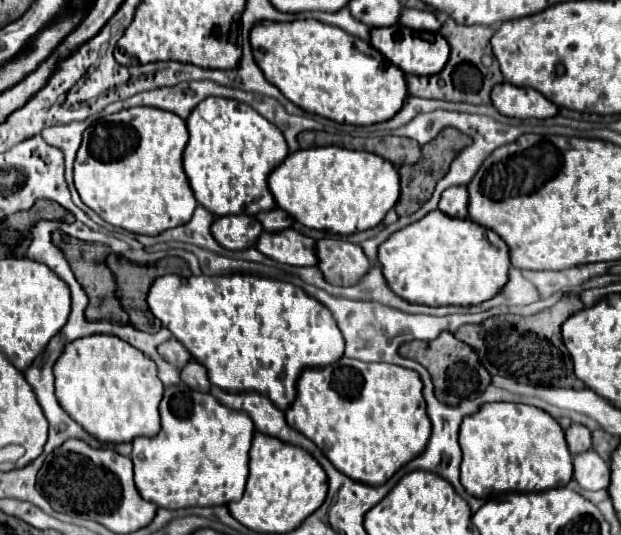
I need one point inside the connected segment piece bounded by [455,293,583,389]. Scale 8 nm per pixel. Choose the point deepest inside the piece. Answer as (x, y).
(530, 350)

